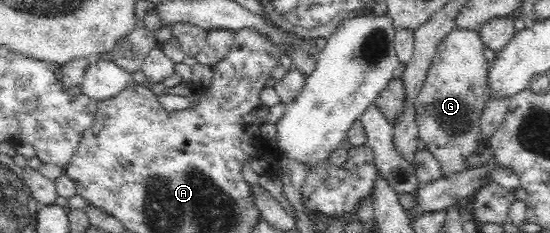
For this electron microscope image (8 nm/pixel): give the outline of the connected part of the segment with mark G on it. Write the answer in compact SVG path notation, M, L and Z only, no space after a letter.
M454 28L448 33L437 47L415 104L419 137L426 142L427 151L440 162L444 176L466 169L464 155L474 154L478 147L478 123L490 101L486 86L489 62L482 54L483 47L477 31Z

